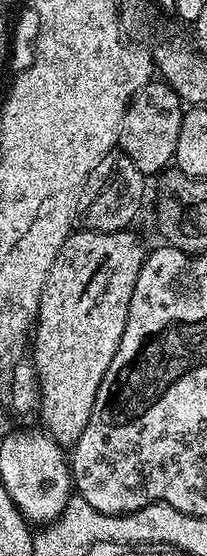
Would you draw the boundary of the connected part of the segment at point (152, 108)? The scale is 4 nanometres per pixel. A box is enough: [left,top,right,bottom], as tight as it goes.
[119,79,185,174]

